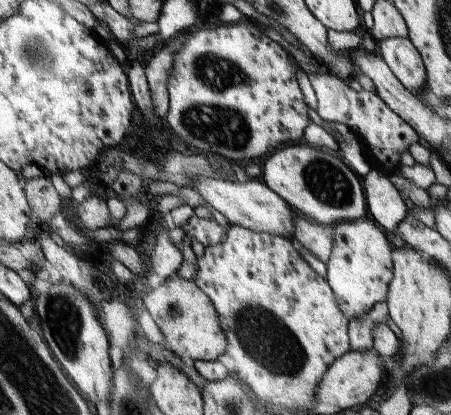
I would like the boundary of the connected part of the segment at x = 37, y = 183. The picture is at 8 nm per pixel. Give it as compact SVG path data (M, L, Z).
M49 176L23 179L23 190L30 212L34 212L44 226L52 221L58 211L63 211L64 199L52 185Z

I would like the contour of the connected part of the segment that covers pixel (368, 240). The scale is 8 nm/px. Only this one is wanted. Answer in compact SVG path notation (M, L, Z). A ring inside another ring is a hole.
M372 218L343 221L334 227L333 248L326 263L326 281L342 315L351 319L375 315L377 307L387 300L387 291L393 278L393 246L390 237Z

